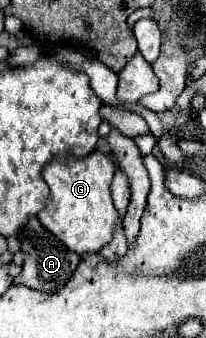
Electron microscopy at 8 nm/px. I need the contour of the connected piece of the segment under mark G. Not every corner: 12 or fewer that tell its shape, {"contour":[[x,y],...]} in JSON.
{"contour":[[113,161],[47,163],[37,217],[77,255],[113,237]]}

